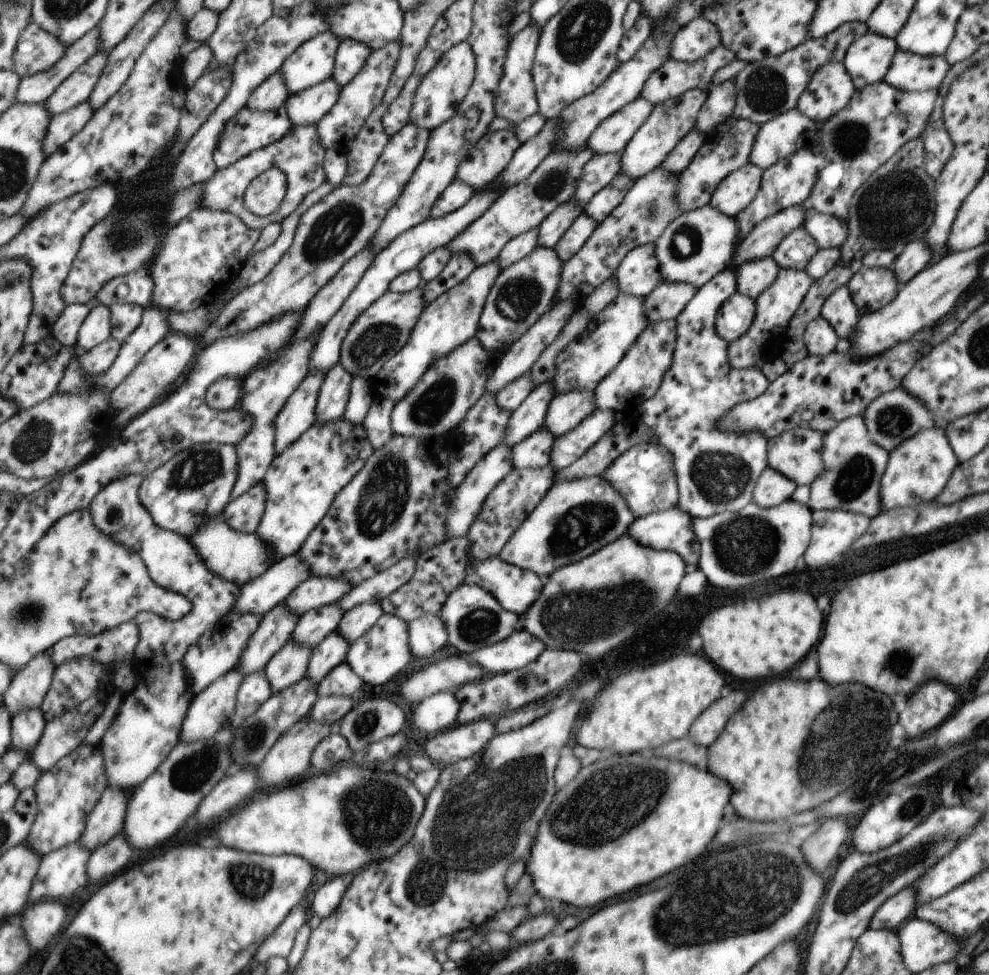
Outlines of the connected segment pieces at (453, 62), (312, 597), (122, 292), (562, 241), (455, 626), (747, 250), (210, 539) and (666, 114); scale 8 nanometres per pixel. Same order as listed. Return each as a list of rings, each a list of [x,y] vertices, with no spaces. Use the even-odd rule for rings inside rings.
[[[466,41],[451,46],[423,77],[411,100],[408,123],[431,131],[450,120],[459,108],[474,80],[474,55]]]
[[[311,577],[303,582],[285,601],[284,606],[297,617],[307,612],[336,604],[353,588],[347,580]]]
[[[149,268],[124,275],[108,283],[97,296],[101,305],[111,307],[113,304],[135,304],[144,310],[153,303],[155,282],[150,276]]]
[[[581,212],[552,249],[558,260],[565,263],[573,258],[582,249],[583,244],[590,239],[596,227],[597,224]]]
[[[465,582],[446,600],[445,606],[437,616],[449,632],[449,645],[463,656],[500,642],[520,628],[519,618],[503,611],[490,593],[478,585],[467,585]]]
[[[801,205],[786,207],[753,228],[735,252],[733,267],[753,258],[770,257],[781,241],[802,227],[808,210]]]
[[[220,516],[206,521],[189,540],[200,551],[210,571],[225,577],[226,580],[235,581],[241,588],[262,576],[275,563],[270,547],[264,540],[257,538],[255,533],[236,532],[225,521],[221,521]]]
[[[692,89],[681,94],[677,99],[670,99],[654,106],[648,118],[637,128],[633,137],[620,154],[620,170],[618,173],[635,182],[641,176],[658,168],[667,154],[693,128],[697,112],[706,100],[706,94],[701,89]]]

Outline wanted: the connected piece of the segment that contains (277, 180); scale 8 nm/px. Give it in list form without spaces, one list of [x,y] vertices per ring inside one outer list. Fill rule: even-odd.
[[[274,167],[260,175],[246,193],[246,208],[259,217],[267,217],[283,204],[287,194],[287,176]]]

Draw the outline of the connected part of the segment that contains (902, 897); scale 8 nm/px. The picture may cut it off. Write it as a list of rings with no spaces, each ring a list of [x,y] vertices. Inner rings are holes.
[[[915,886],[902,888],[897,894],[890,896],[877,911],[874,912],[870,920],[871,930],[896,931],[902,926],[904,920],[909,919],[914,914]]]

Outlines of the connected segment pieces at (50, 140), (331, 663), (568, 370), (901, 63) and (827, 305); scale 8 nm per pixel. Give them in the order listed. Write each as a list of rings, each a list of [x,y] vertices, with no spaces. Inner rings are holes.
[[[89,102],[82,103],[64,114],[52,118],[46,140],[44,154],[51,157],[62,145],[72,140],[94,118],[95,111]]]
[[[338,630],[334,631],[312,650],[306,676],[315,685],[321,685],[337,666],[346,661],[350,646],[348,641],[338,634]]]
[[[617,294],[616,298],[595,315],[591,327],[571,340],[558,352],[550,384],[555,395],[572,391],[593,391],[593,388],[619,363],[637,336],[646,328],[641,297]]]
[[[898,50],[885,82],[902,92],[931,91],[941,86],[949,69],[944,57],[918,56]]]
[[[845,285],[831,292],[823,302],[820,315],[834,328],[838,339],[846,340],[857,323],[858,316]]]

